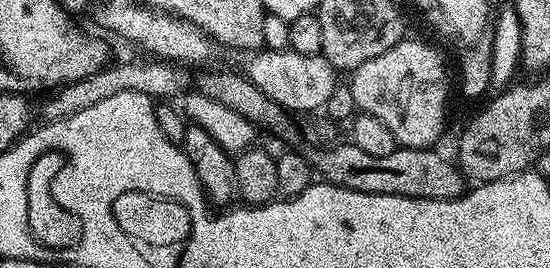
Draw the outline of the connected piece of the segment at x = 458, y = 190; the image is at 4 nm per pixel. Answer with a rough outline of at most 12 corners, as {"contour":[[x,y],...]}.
{"contour":[[272,104],[272,132],[346,190],[458,200],[466,177],[432,148],[370,158],[351,142],[304,144]]}

